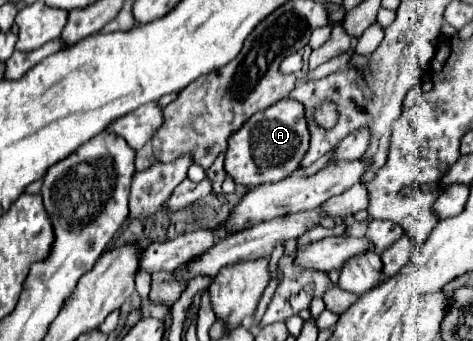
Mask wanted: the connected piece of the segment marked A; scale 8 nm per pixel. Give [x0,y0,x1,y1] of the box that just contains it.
[224,98,310,188]

